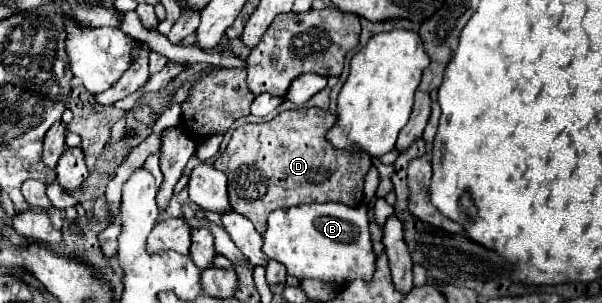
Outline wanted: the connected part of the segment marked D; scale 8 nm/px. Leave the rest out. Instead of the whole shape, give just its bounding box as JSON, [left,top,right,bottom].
[214,108,372,234]

